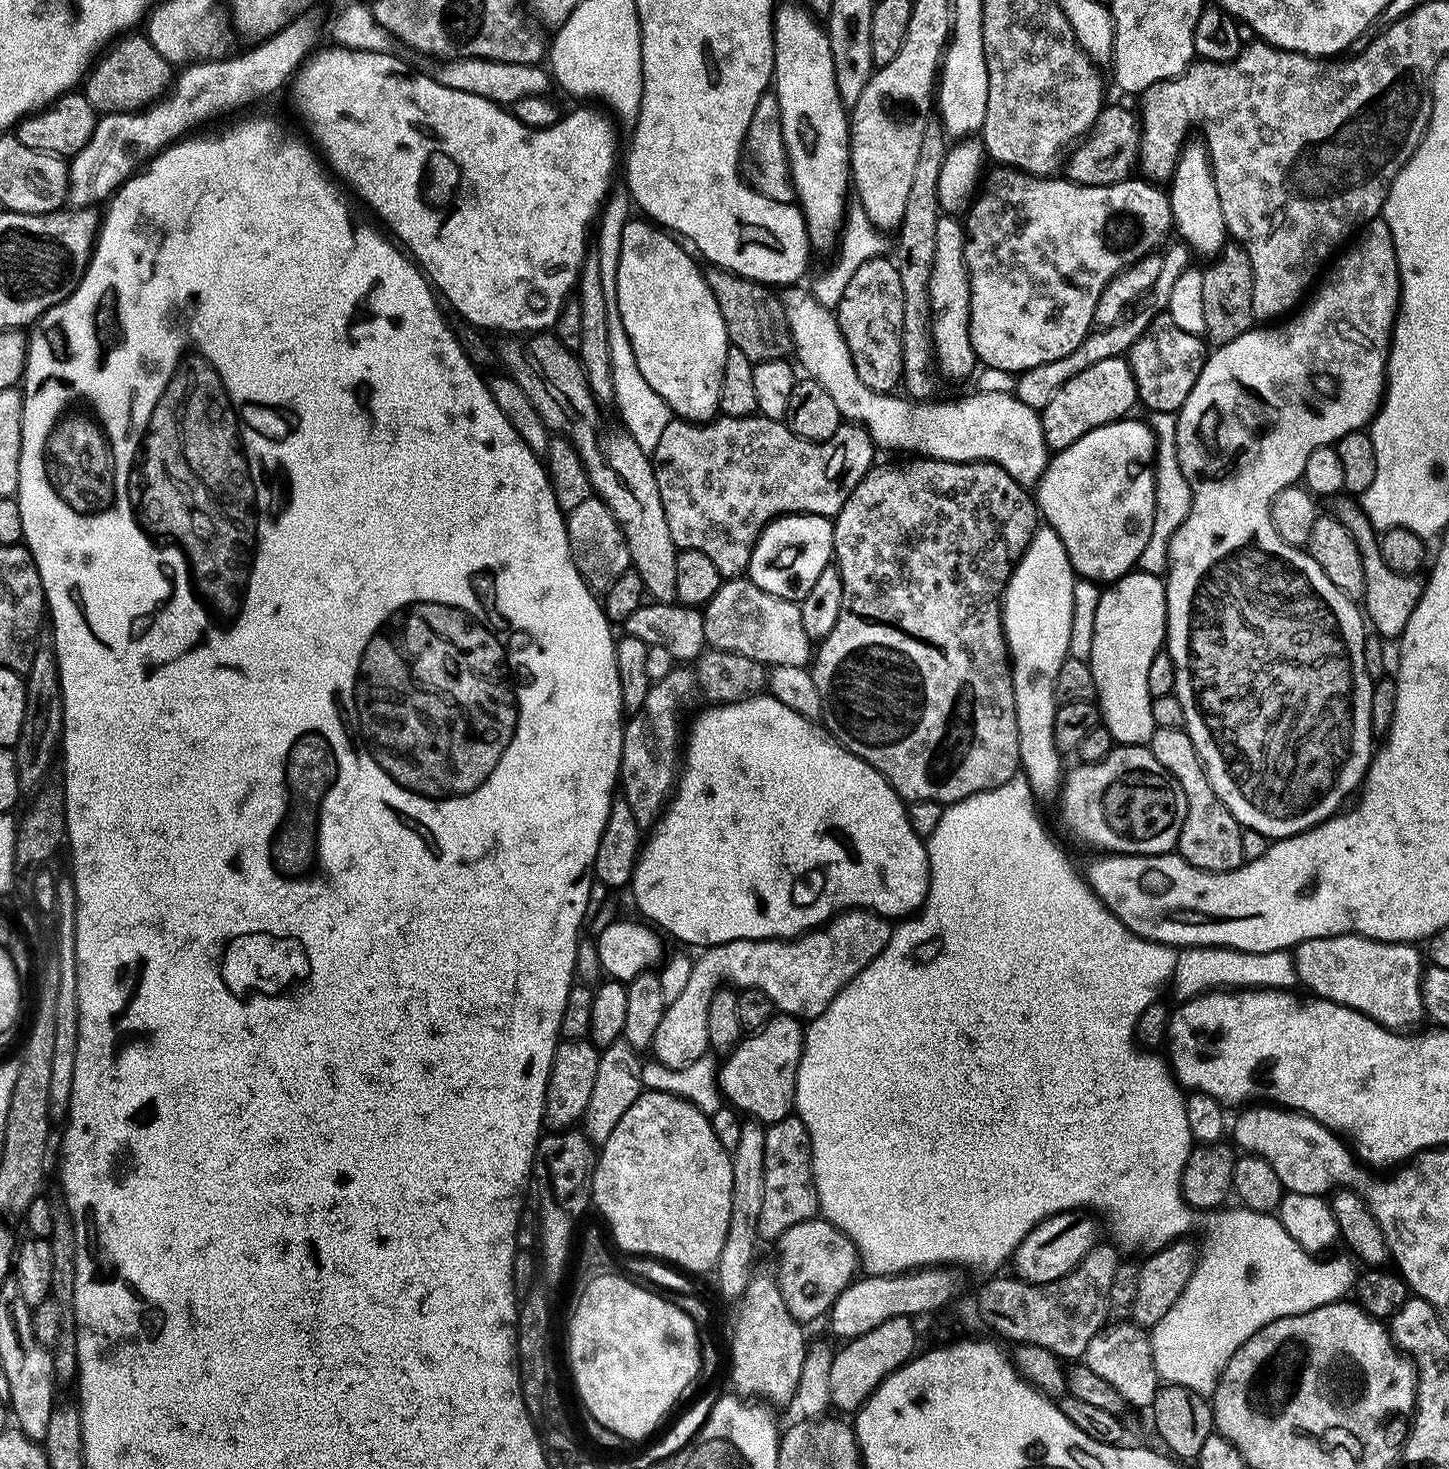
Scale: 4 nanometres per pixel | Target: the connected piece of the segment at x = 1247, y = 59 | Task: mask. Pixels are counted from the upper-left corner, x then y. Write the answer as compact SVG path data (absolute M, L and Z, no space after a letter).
M1263 42L1255 43L1233 64L1215 64L1212 60L1201 59L1177 80L1167 80L1165 84L1143 93L1141 100L1144 101L1138 107L1138 116L1142 121L1138 170L1149 183L1158 186L1169 183L1176 175L1176 164L1189 139L1188 127L1204 124L1202 140L1212 163L1212 175L1216 177L1216 189L1222 202L1228 235L1253 262L1252 273L1257 278L1259 291L1265 294L1284 290L1284 183L1290 175L1290 157L1284 144L1297 126L1314 123L1312 116L1296 116L1300 112L1295 96L1296 83L1313 84L1318 99L1338 102L1344 96L1342 89L1346 77L1339 71L1324 72L1319 59L1297 52L1284 52Z

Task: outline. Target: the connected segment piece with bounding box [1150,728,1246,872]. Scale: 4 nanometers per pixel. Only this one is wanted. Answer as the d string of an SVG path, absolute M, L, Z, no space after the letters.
M1157 728L1152 735L1150 747L1154 758L1158 758L1158 762L1162 762L1167 772L1186 790L1188 813L1186 826L1182 826L1180 835L1179 855L1183 856L1186 862L1190 862L1190 866L1203 872L1233 872L1243 868L1246 863L1242 854L1245 829L1240 827L1240 823L1220 801L1218 794L1214 794L1214 786L1210 786L1208 773L1204 771L1198 750L1188 737L1187 731Z

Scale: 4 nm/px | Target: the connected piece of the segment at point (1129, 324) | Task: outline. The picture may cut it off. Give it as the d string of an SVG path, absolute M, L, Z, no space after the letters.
M1176 242L1176 245L1169 252L1165 251L1163 253L1163 257L1162 274L1158 278L1156 285L1152 287L1151 293L1146 300L1149 313L1140 312L1136 317L1133 315L1131 318L1115 324L1112 328L1093 331L1088 339L1082 342L1082 346L1078 346L1078 350L1074 350L1074 354L1066 354L1066 358L1062 358L1058 362L1043 364L1034 370L1023 373L1017 379L1020 381L1017 382L1016 389L1014 389L1016 399L1022 401L1026 406L1030 406L1034 411L1043 413L1044 408L1050 406L1050 402L1054 402L1054 397L1060 393L1062 386L1066 386L1066 382L1086 374L1086 370L1098 366L1098 362L1127 357L1136 343L1148 333L1148 327L1152 324L1153 319L1167 309L1170 302L1170 294L1174 294L1174 285L1178 282L1178 278L1182 278L1182 274L1193 267L1194 253L1183 242Z

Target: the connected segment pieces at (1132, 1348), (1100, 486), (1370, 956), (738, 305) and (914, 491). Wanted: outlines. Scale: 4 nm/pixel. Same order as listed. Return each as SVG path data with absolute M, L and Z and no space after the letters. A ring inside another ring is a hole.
M1113 1323L1105 1327L1104 1331L1094 1338L1094 1342L1090 1342L1082 1360L1090 1370L1094 1370L1094 1374L1098 1374L1098 1378L1110 1382L1110 1386L1114 1386L1114 1390L1122 1394L1124 1403L1129 1409L1148 1410L1156 1401L1156 1395L1162 1387L1160 1376L1156 1373L1152 1337L1139 1324L1127 1323L1116 1325Z
M1120 418L1115 422L1109 422L1102 428L1095 428L1092 432L1088 432L1078 442L1074 442L1074 446L1057 451L1051 457L1047 470L1044 472L1044 477L1040 479L1038 485L1038 507L1041 517L1046 521L1047 527L1052 528L1060 539L1061 536L1068 536L1068 520L1072 520L1072 508L1152 508L1152 503L1155 502L1155 486L1156 486L1156 465L1157 465L1157 441L1156 434L1153 429L1137 418Z
M1335 936L1321 940L1308 940L1294 950L1296 974L1301 985L1309 988L1313 997L1329 1000L1355 1012L1361 1012L1384 1028L1412 1030L1415 1024L1426 1020L1424 1010L1424 977L1426 960L1419 947L1410 944L1381 944L1378 940L1367 940L1364 936Z
M712 270L709 273L706 279L728 327L731 347L742 350L742 354L746 354L746 358L755 365L771 360L788 360L793 355L794 345L783 299L775 296L771 287L743 280L731 272Z
M920 458L917 461L917 464L904 469L877 467L857 486L852 497L846 502L836 528L836 539L839 543L834 553L844 579L844 605L842 614L838 618L838 626L834 626L832 633L823 640L815 653L811 673L818 686L818 694L822 694L823 723L827 731L840 741L843 748L847 748L859 760L864 760L876 772L882 773L901 800L939 801L954 805L983 792L1006 786L1006 782L1017 779L1022 765L1016 691L1012 681L1012 665L1008 641L1004 638L1002 619L1002 597L1005 588L1001 584L992 584L992 588L964 588L964 580L948 580L948 560L956 560L956 548L948 548L948 532L952 532L952 540L968 532L968 536L976 536L976 540L968 540L968 544L988 544L988 540L992 540L992 532L996 532L992 524L996 524L996 520L1012 520L1012 516L1004 516L1004 508L1000 508L1000 504L1004 504L1004 496L1000 496L1000 488L1008 488L1008 492L1016 492L1020 483L1010 478L1010 474L1006 474L1006 470L1002 470L997 464L983 462L950 464L947 460L931 458ZM984 496L992 500L992 512L988 512L988 504L984 504ZM896 524L968 524L968 528L944 528L944 536L940 536L940 528L936 528L936 544L912 544L908 536L900 536L900 532L896 532Z

